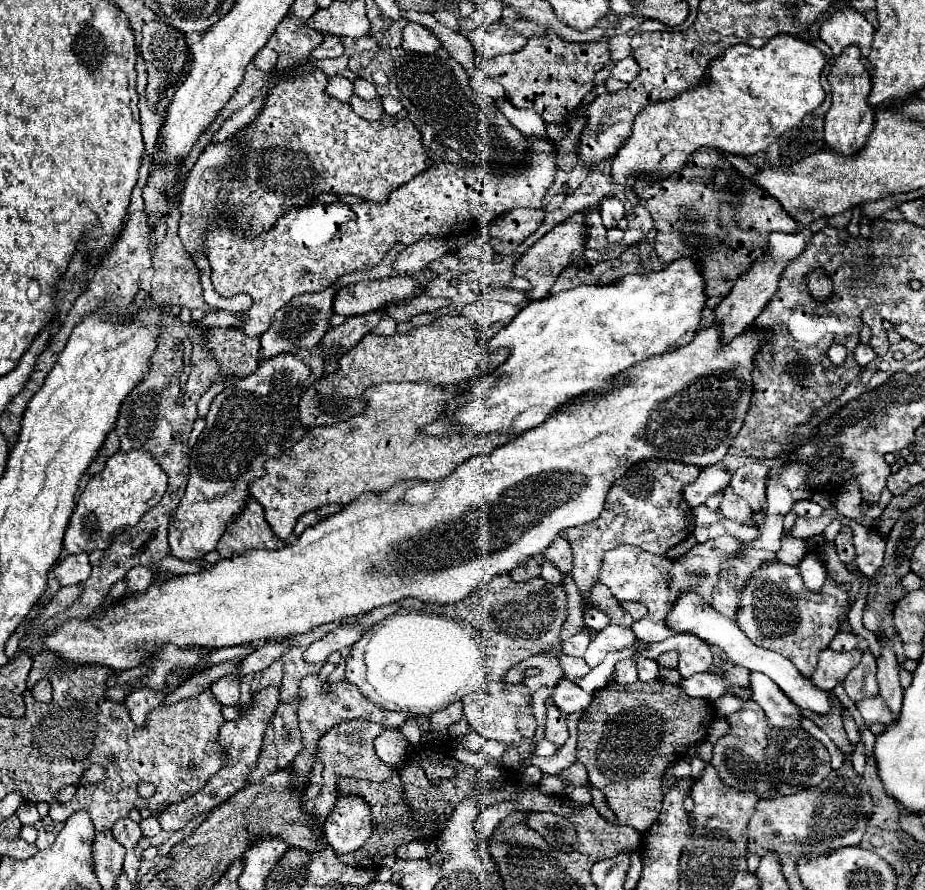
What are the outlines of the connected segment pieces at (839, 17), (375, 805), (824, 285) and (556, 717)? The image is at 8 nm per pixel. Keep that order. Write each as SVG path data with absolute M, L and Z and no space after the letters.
M851 5L839 9L829 21L823 21L819 29L819 37L831 47L835 55L839 55L847 45L859 45L861 47L861 59L867 69L871 69L867 61L867 53L873 41L873 25Z
M395 767L395 769L397 771L393 773L393 777L389 781L385 781L385 783L371 783L371 781L359 781L359 779L339 779L336 793L339 793L339 795L353 795L353 793L357 793L357 796L363 797L369 803L371 815L373 815L373 833L365 841L365 845L361 849L357 849L357 853L337 855L339 861L343 861L345 865L377 869L385 855L393 855L397 847L415 841L411 840L414 839L411 837L413 835L411 833L415 833L415 829L411 829L411 809L407 809L407 805L403 803L403 795L401 795L401 783L399 783L401 767Z
M807 273L805 277L815 301L827 301L831 297L831 279L825 273Z
M549 705L549 709L547 709L547 725L545 725L545 739L555 743L557 747L563 747L567 737L569 737L567 717L555 705Z

